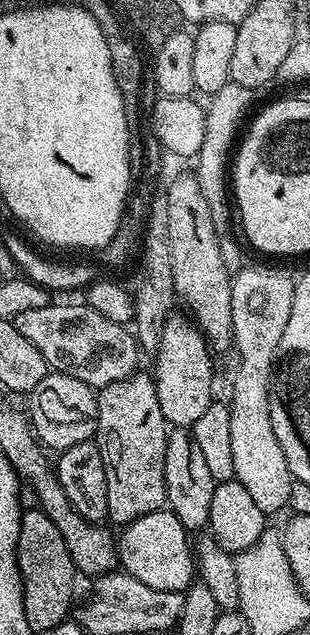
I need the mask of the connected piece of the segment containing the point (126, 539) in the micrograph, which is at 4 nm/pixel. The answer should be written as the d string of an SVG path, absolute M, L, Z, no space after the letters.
M162 509L152 511L128 524L119 535L117 553L125 574L151 585L151 589L168 591L189 590L195 579L195 555L191 550L191 535L185 530L179 517L173 511Z

